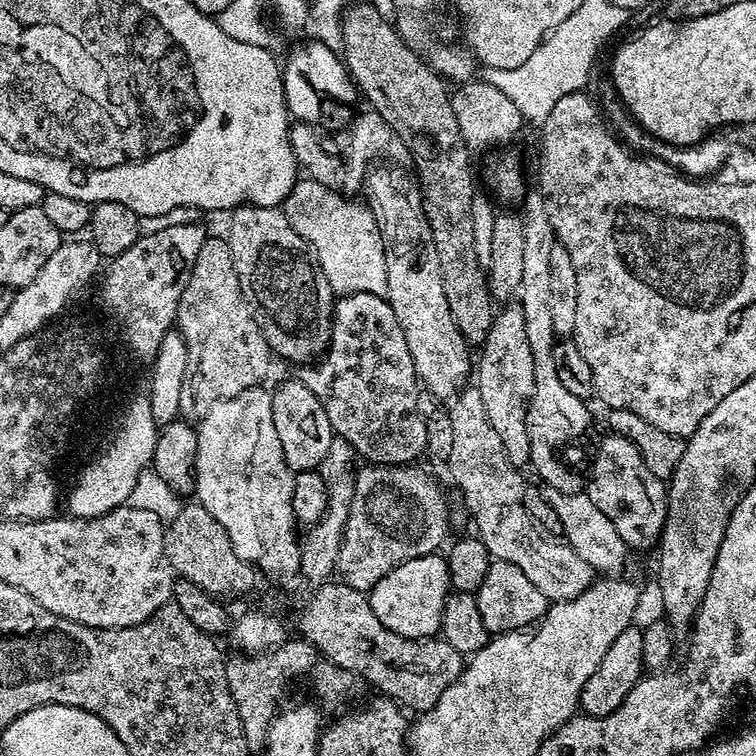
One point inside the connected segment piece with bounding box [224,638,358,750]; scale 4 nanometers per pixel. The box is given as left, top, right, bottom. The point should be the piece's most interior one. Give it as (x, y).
(256, 699)

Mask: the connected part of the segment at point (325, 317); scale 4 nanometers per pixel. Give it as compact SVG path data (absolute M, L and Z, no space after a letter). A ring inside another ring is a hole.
M245 204L231 209L230 216L232 225L228 228L226 239L232 265L238 274L242 294L252 307L252 317L258 322L269 348L279 359L281 356L284 360L293 360L296 366L304 366L323 357L332 342L334 293L308 245L290 226L283 207L258 208L255 204Z

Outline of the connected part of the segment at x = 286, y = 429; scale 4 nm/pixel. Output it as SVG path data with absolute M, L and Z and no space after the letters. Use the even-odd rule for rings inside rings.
M299 378L282 381L277 388L271 389L271 393L274 430L278 430L278 442L282 442L282 454L286 462L296 474L319 469L330 450L334 435L330 418L326 418L326 410L322 410L322 402L310 394Z

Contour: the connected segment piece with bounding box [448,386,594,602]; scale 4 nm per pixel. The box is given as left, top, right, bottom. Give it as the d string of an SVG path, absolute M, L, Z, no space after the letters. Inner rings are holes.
M475 386L465 387L451 397L448 405L448 424L452 427L452 441L448 444L448 472L453 482L464 491L464 500L476 523L475 535L486 546L493 560L505 560L518 566L518 570L522 570L522 574L526 574L526 578L530 578L530 582L534 582L534 586L546 594L548 601L572 600L582 594L594 583L594 569L567 542L560 542L556 552L552 552L551 546L540 537L541 529L528 513L526 492L520 489L521 469L506 458L498 434L494 434L494 426L490 426L490 418L486 418L486 406L482 406L480 389Z

